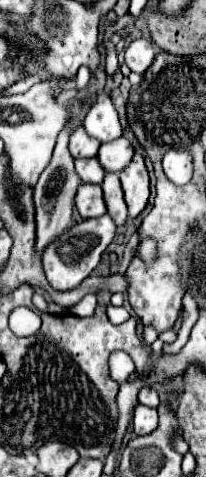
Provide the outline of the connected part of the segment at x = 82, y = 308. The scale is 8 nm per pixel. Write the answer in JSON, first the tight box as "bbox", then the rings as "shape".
{"bbox":[70,293,96,317],"shape":[[[88,293],[76,305],[70,307],[70,313],[78,315],[78,317],[90,317],[94,313],[94,309],[96,309],[96,293]]]}

